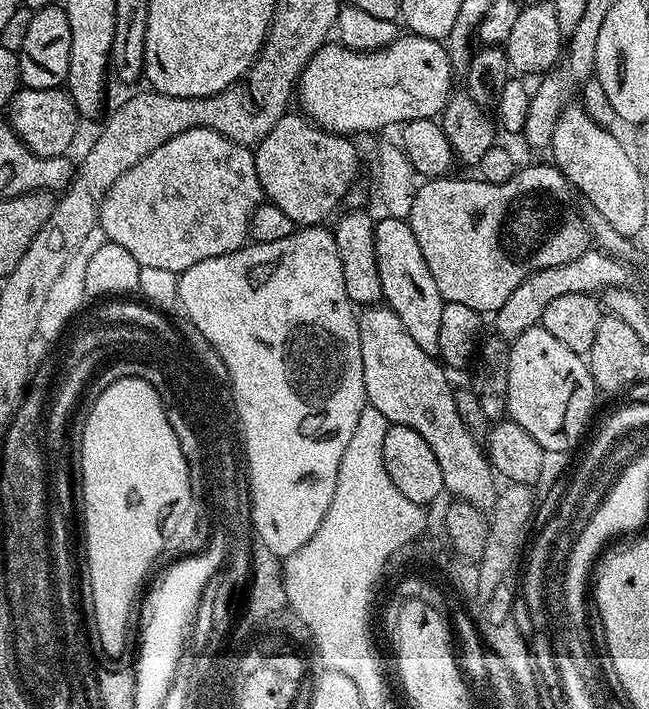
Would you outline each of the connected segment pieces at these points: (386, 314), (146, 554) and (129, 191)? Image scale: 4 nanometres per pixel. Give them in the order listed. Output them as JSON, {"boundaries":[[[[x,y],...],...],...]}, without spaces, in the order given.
{"boundaries":[[[[368,306],[359,313],[358,334],[362,346],[362,378],[366,386],[365,401],[374,410],[379,410],[389,424],[410,426],[410,430],[418,430],[422,438],[426,438],[430,450],[434,450],[434,458],[438,458],[438,467],[442,470],[442,482],[449,493],[453,492],[457,501],[473,504],[481,510],[488,510],[496,500],[498,493],[497,473],[494,471],[481,441],[476,440],[466,430],[461,415],[455,405],[454,384],[448,381],[449,373],[445,365],[436,356],[426,354],[410,334],[406,334],[406,326],[402,326],[400,315],[387,306]]],[[[123,376],[110,386],[106,386],[106,390],[99,392],[95,399],[91,401],[88,409],[88,416],[81,430],[81,446],[78,449],[78,455],[80,455],[80,484],[84,487],[82,531],[84,534],[84,545],[88,551],[90,590],[94,598],[94,608],[90,611],[94,616],[94,622],[91,626],[100,627],[100,633],[98,634],[100,640],[104,640],[104,648],[108,648],[108,652],[120,652],[120,648],[124,648],[124,620],[128,620],[128,604],[132,604],[132,592],[142,592],[142,589],[145,587],[144,579],[147,578],[148,571],[152,568],[152,563],[161,559],[163,548],[160,540],[160,512],[164,508],[168,508],[169,511],[179,511],[180,508],[184,508],[184,500],[188,500],[188,480],[184,480],[184,460],[181,460],[180,450],[176,446],[176,441],[170,438],[170,430],[168,429],[167,421],[163,419],[161,403],[159,402],[156,388],[150,386],[150,382],[146,382],[137,376]]],[[[195,128],[194,130],[186,130],[186,134],[178,134],[174,138],[170,138],[170,142],[162,142],[162,146],[158,146],[158,150],[154,150],[154,154],[146,154],[146,158],[142,158],[142,162],[138,162],[138,166],[130,166],[130,170],[126,170],[120,175],[118,182],[114,182],[114,186],[110,186],[110,190],[104,196],[104,201],[100,204],[98,227],[101,228],[109,241],[125,247],[130,252],[131,257],[138,261],[141,268],[170,270],[179,274],[206,258],[236,252],[249,243],[252,213],[260,207],[264,199],[264,191],[258,180],[255,151],[249,145],[230,142],[212,128]]]]}

